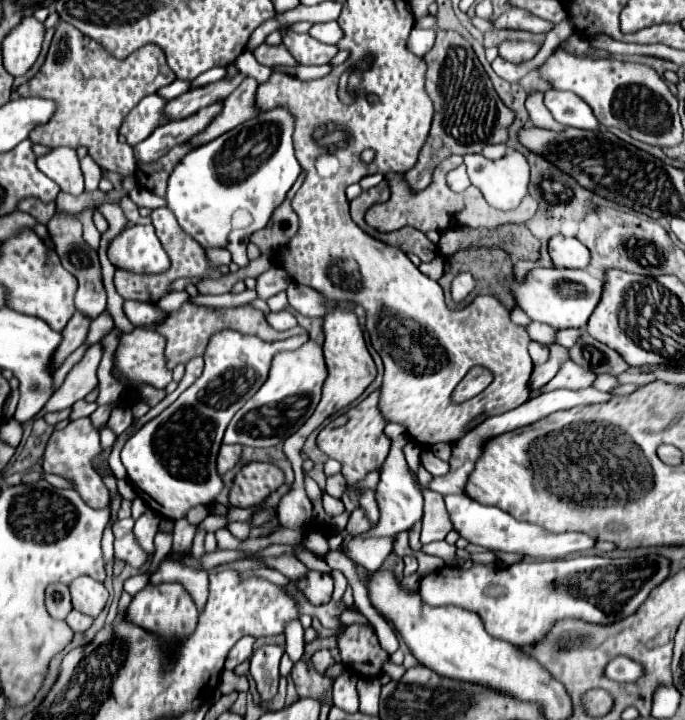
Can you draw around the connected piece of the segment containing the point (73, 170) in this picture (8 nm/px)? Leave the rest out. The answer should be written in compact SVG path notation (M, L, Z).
M57 147L49 155L37 159L37 167L51 177L61 191L72 195L83 193L83 171L79 167L79 159L75 149Z

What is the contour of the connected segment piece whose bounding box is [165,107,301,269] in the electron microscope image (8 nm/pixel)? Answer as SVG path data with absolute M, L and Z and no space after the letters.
M275 107L269 111L261 111L255 119L223 133L219 139L205 143L203 147L187 153L177 167L173 169L167 185L167 207L179 221L181 229L191 235L205 249L223 247L233 255L233 263L241 269L249 265L245 247L249 243L251 233L263 229L271 217L271 213L285 201L287 191L293 187L301 173L301 165L293 155L293 127L295 115L285 107Z

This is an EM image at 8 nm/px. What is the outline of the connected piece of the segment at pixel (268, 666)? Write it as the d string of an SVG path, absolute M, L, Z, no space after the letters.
M263 645L251 657L251 675L257 683L261 699L269 699L269 687L279 685L279 661L283 657L281 645Z

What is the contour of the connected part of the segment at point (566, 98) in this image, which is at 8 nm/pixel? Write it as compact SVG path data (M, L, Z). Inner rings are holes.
M549 89L545 93L545 105L555 117L555 121L559 121L565 127L577 127L577 129L587 129L587 131L599 127L599 121L593 115L591 107L575 93Z

